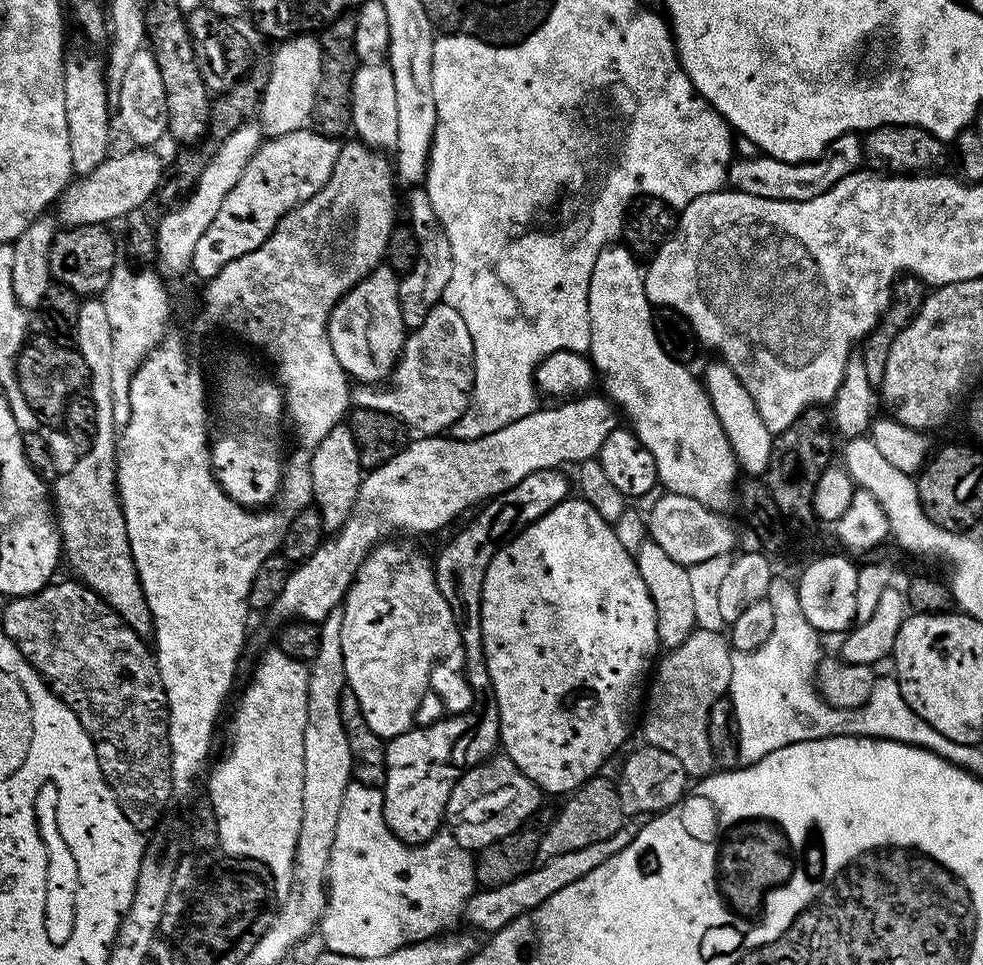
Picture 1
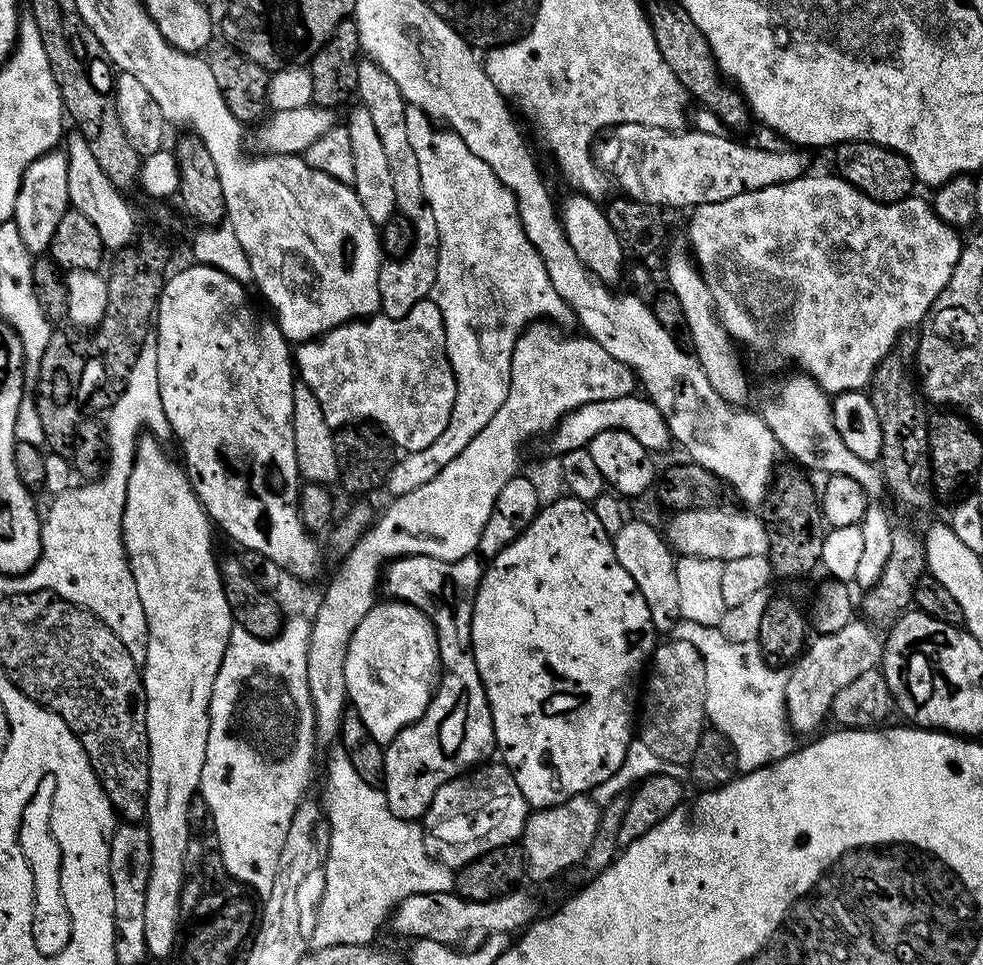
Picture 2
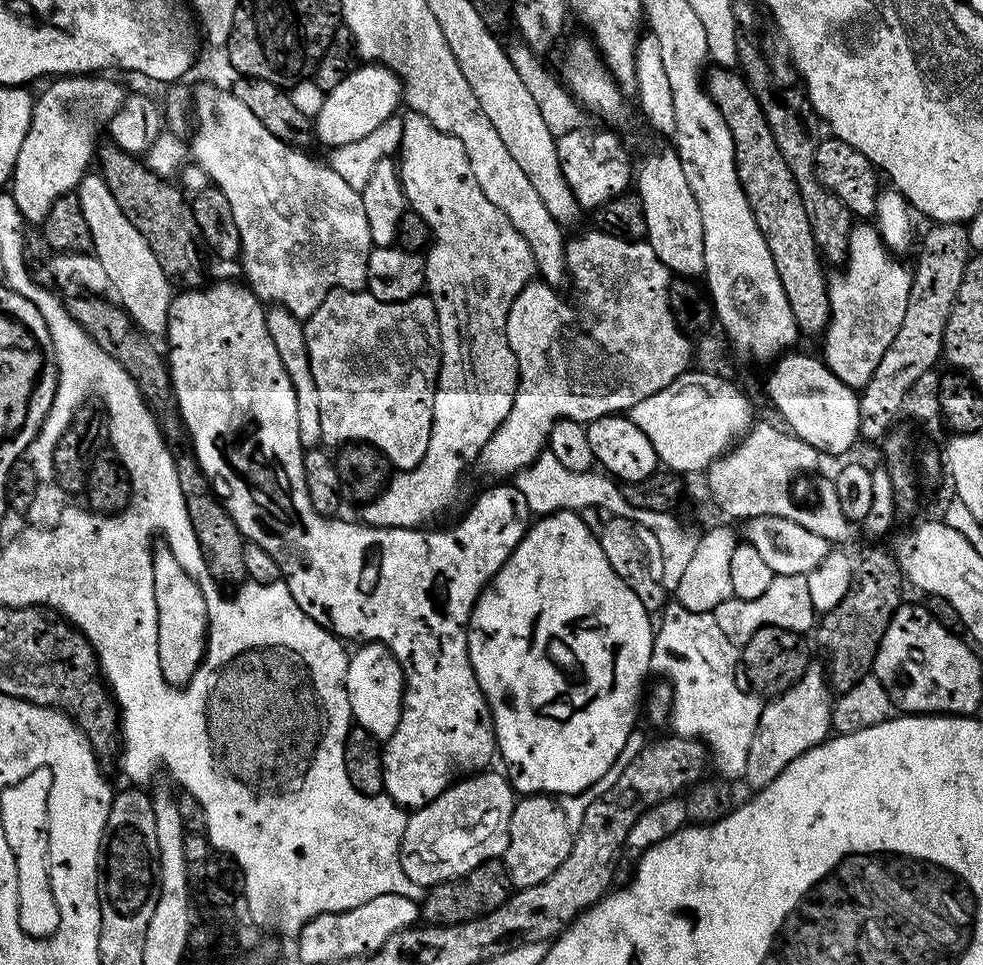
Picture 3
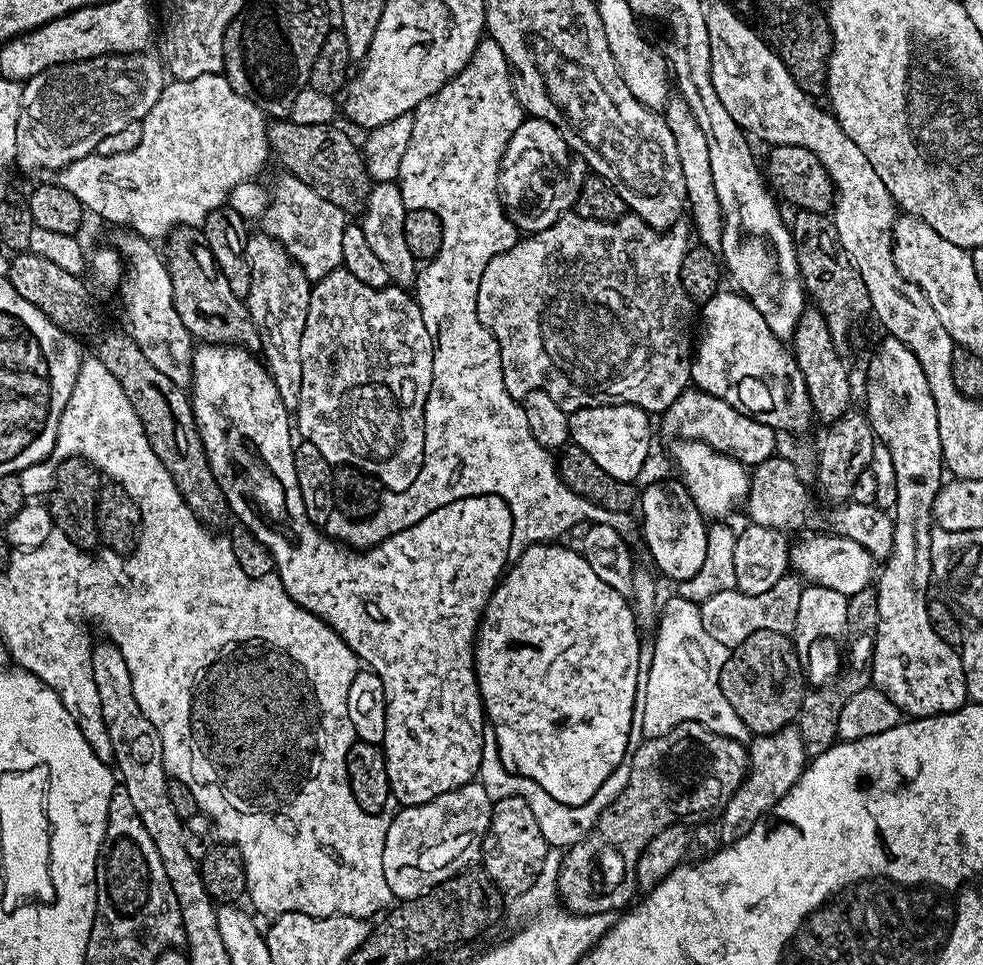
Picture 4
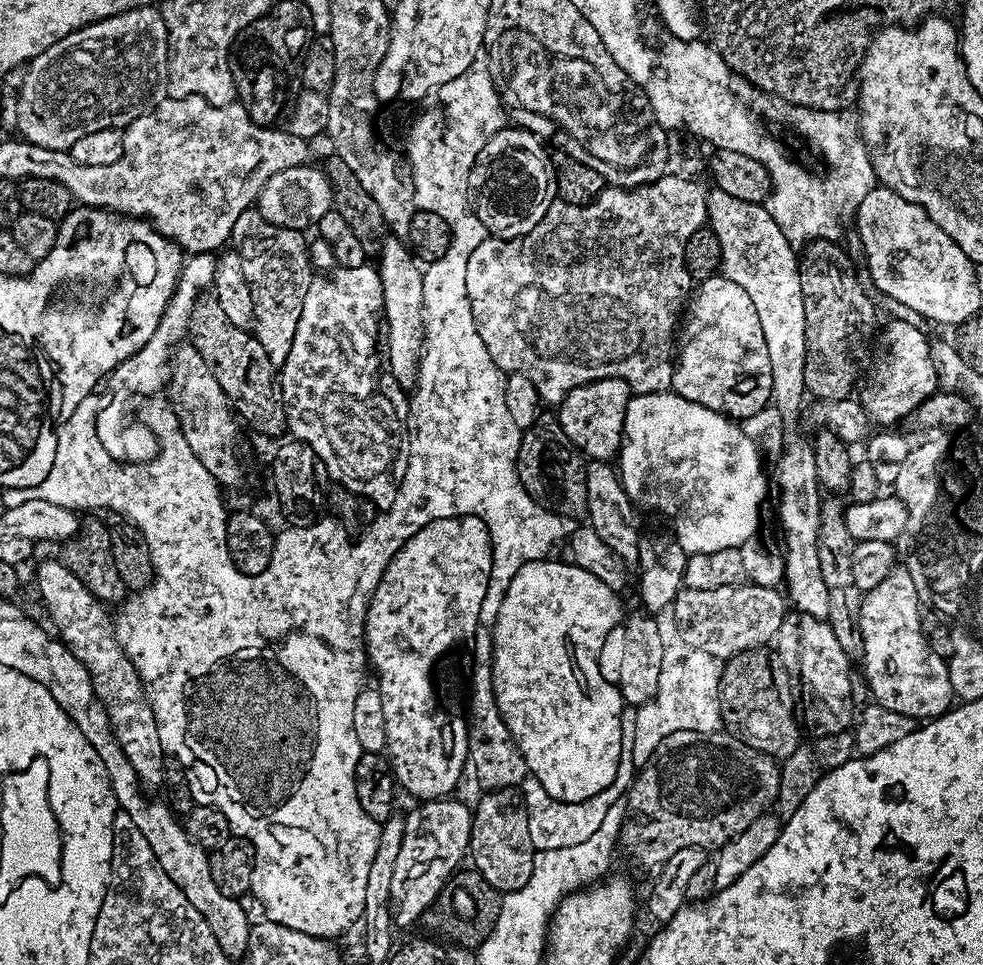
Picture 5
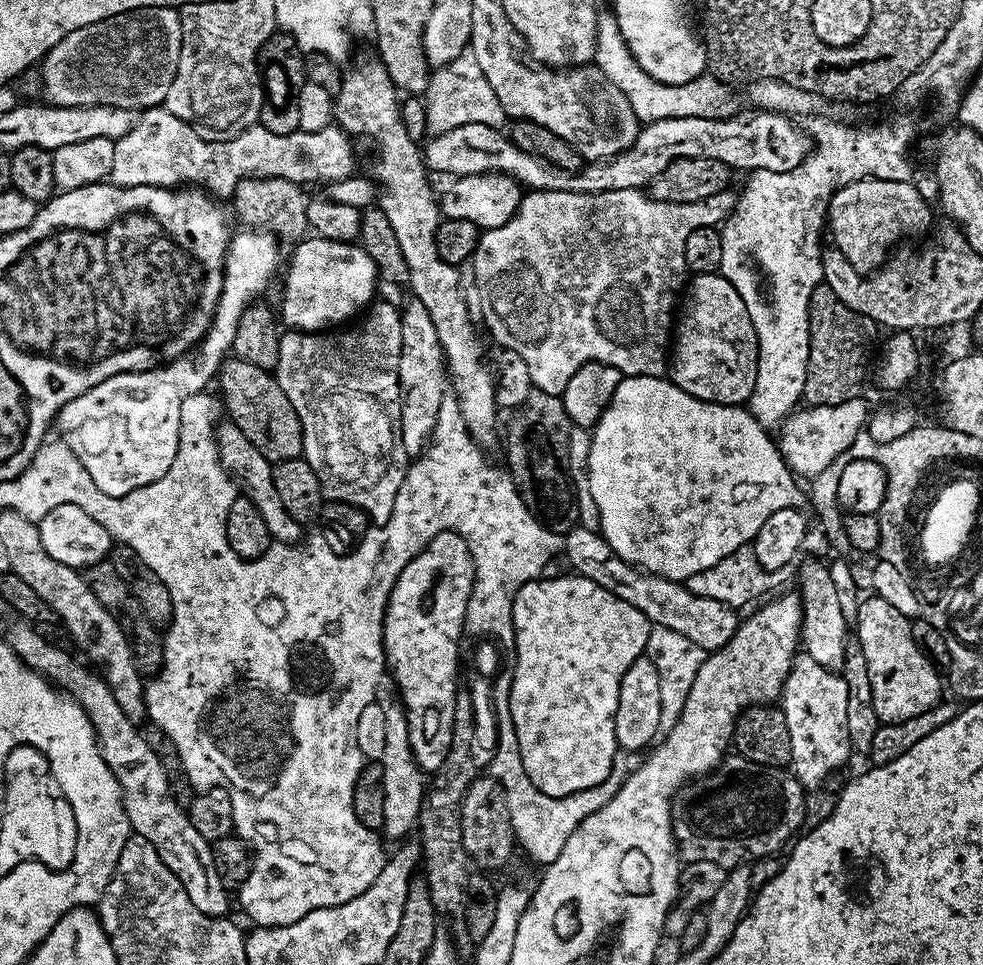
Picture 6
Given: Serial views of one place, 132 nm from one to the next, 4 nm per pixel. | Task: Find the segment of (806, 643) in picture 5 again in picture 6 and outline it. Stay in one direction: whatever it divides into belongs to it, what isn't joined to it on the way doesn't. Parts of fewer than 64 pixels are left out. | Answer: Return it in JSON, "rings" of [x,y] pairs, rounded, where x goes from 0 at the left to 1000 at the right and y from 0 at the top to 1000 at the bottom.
{"rings":[[[821,678],[811,679],[798,708],[796,733],[804,756],[805,799],[819,818],[830,817],[868,782],[862,761],[862,711],[854,695],[833,689]]]}

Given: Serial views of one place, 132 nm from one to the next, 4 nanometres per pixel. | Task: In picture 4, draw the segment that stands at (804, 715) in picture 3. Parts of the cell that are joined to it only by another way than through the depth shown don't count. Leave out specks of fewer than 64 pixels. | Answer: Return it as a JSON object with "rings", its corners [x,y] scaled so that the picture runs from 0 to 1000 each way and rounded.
{"rings":[[[803,752],[787,761],[769,763],[760,772],[761,800],[743,831],[734,838],[730,853],[737,875],[746,875],[781,845],[781,840],[812,810],[824,784],[818,775],[813,753]]]}

